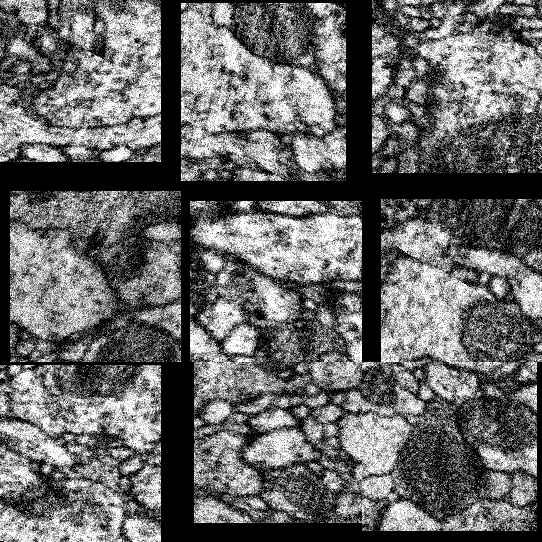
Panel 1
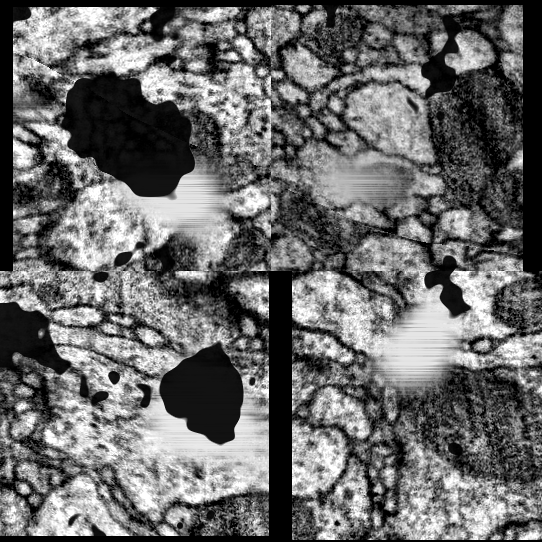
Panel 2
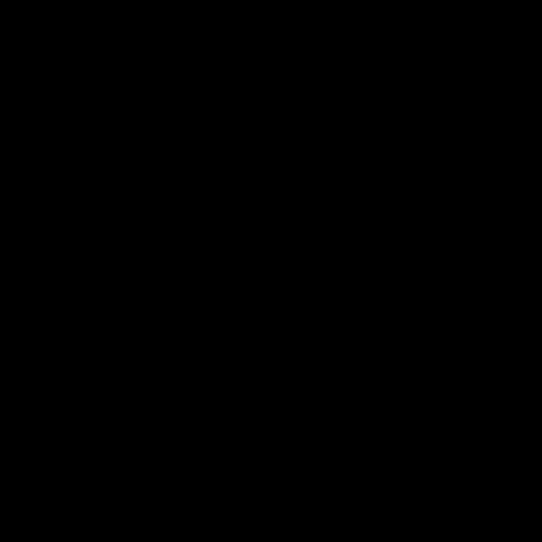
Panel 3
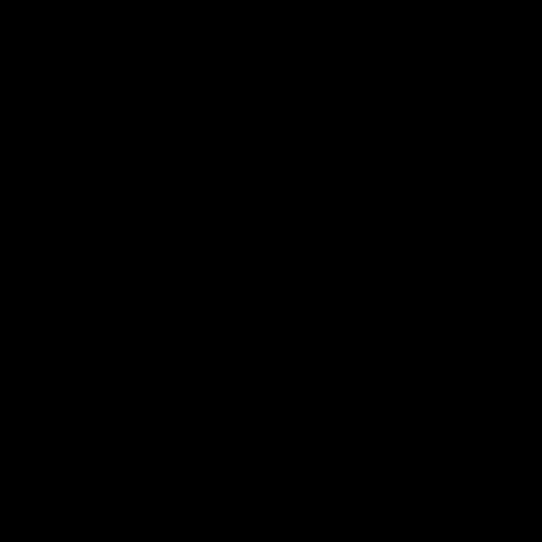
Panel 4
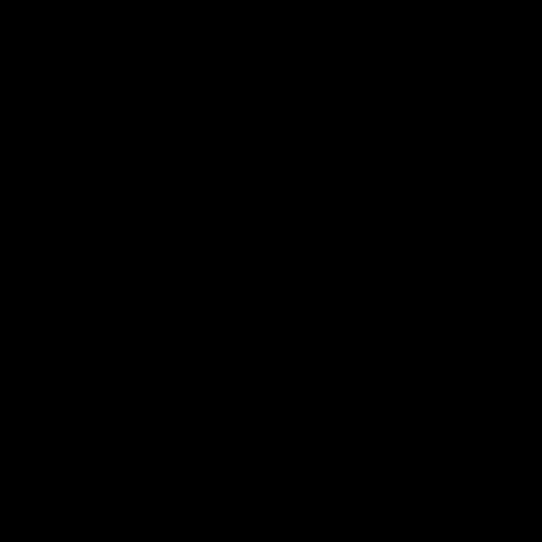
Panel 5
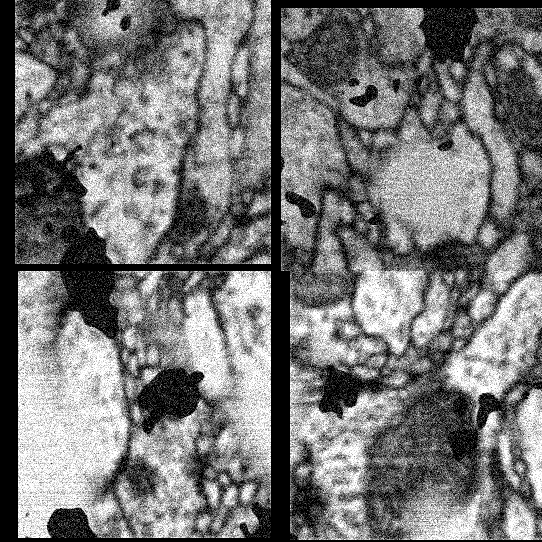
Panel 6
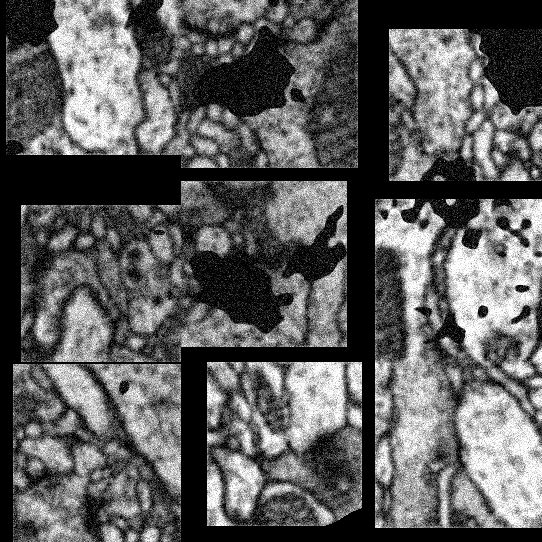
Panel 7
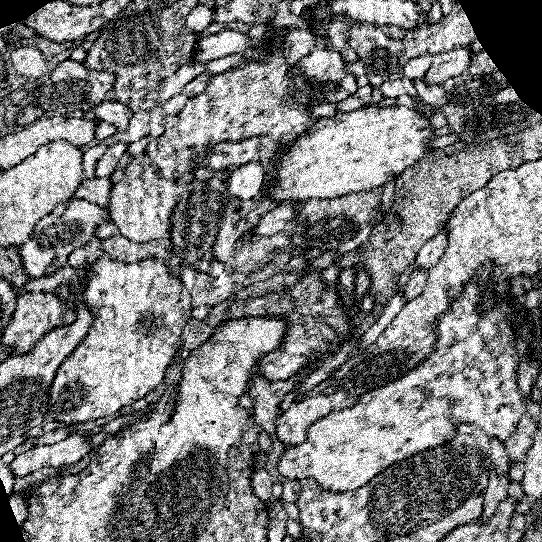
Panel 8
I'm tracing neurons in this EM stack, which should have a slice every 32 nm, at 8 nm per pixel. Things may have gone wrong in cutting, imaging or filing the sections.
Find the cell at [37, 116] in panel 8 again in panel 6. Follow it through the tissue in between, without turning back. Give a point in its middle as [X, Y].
[531, 165]

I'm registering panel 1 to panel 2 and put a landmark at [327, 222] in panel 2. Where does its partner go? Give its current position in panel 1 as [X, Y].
[312, 353]

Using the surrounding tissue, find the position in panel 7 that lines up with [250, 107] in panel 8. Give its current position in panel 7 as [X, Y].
[425, 50]

